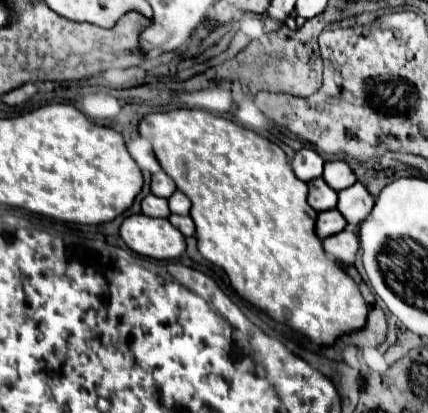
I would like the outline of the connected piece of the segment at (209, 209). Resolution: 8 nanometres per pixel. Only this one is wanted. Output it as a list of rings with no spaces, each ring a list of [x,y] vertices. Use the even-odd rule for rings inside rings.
[[[174,108],[170,112],[146,114],[138,124],[138,132],[150,140],[164,172],[190,198],[190,216],[196,224],[200,254],[226,270],[230,284],[242,298],[262,308],[274,320],[300,330],[316,344],[332,344],[344,332],[364,326],[366,302],[352,278],[328,260],[322,240],[314,232],[316,212],[306,202],[308,186],[296,178],[286,152],[278,144],[200,108]]]

